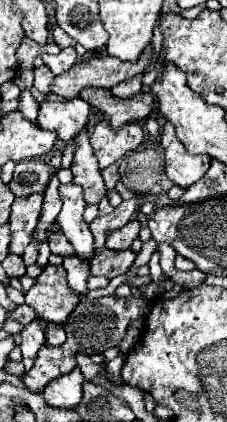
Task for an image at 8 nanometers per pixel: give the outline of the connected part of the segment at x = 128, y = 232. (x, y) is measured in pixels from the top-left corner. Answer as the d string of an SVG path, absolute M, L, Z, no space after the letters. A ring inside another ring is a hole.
M132 219L130 223L126 223L126 227L108 235L106 247L110 247L112 251L126 251L126 249L130 249L132 241L138 237L138 231L140 231L140 221Z

